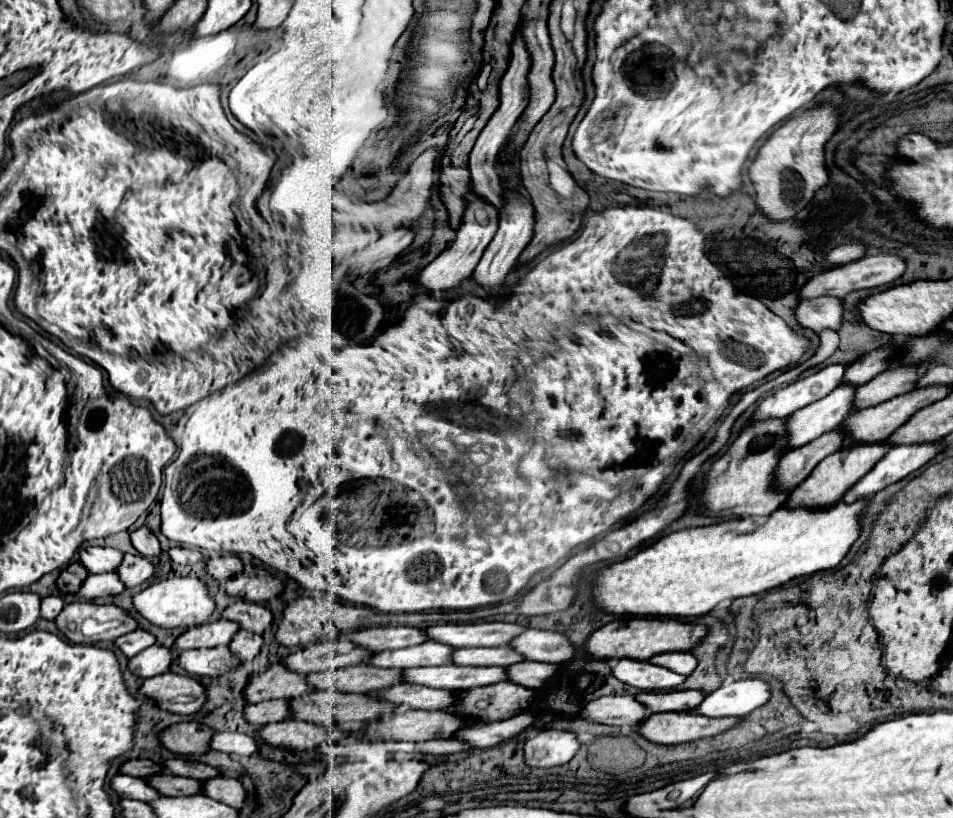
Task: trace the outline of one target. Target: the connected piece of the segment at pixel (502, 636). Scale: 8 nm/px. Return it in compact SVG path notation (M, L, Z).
M506 621L484 623L444 623L428 627L428 635L434 641L452 645L456 649L494 649L510 645L528 627Z

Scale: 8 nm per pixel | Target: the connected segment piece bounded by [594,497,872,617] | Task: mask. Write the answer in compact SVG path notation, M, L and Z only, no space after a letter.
M866 497L854 503L844 503L844 499L840 499L840 503L830 507L778 507L766 517L766 523L756 523L752 517L740 517L708 527L682 529L664 535L654 545L638 551L634 557L596 573L596 601L604 611L616 615L628 613L640 617L698 617L710 613L722 601L766 593L792 579L834 569L860 537L862 515L870 499L872 497Z

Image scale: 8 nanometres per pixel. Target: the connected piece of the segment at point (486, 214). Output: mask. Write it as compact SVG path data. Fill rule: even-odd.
M470 189L464 199L466 199L466 211L462 215L462 223L458 227L456 241L438 259L434 259L430 265L426 265L418 275L418 283L424 285L426 291L444 293L448 289L454 289L460 281L468 279L472 275L482 251L486 249L486 245L490 243L490 239L494 237L494 233L498 229L498 211L496 211L496 207L492 207L492 203L482 201L474 189Z

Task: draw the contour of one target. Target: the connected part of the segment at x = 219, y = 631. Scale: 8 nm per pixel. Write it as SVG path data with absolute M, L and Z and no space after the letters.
M220 619L212 623L204 623L200 627L194 627L180 635L174 643L176 649L200 649L200 647L218 647L218 645L228 645L234 635L240 631L238 623Z

